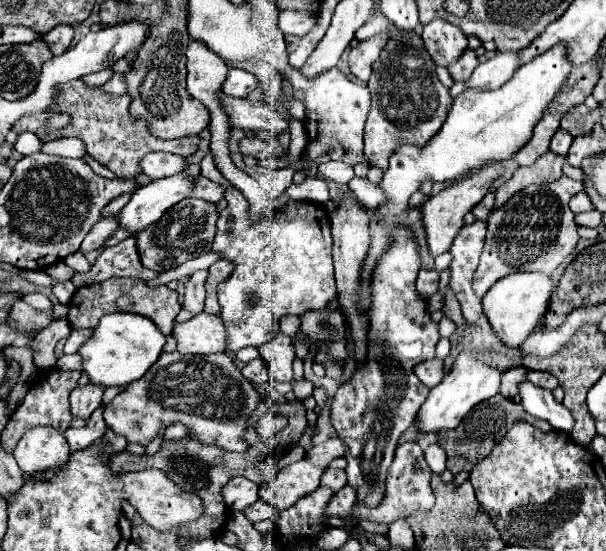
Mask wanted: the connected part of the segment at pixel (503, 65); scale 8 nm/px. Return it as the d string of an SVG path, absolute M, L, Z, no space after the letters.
M519 50L497 52L493 58L479 64L479 68L469 78L469 86L471 88L499 88L515 74L519 64L521 64Z

